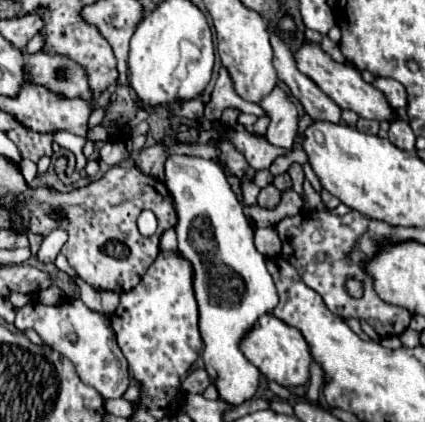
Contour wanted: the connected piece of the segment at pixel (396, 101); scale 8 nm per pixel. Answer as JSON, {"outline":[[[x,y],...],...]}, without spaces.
{"outline":[[[375,78],[373,86],[387,98],[387,102],[391,104],[391,108],[405,108],[407,106],[407,96],[405,96],[405,88],[393,80],[393,78]]]}

